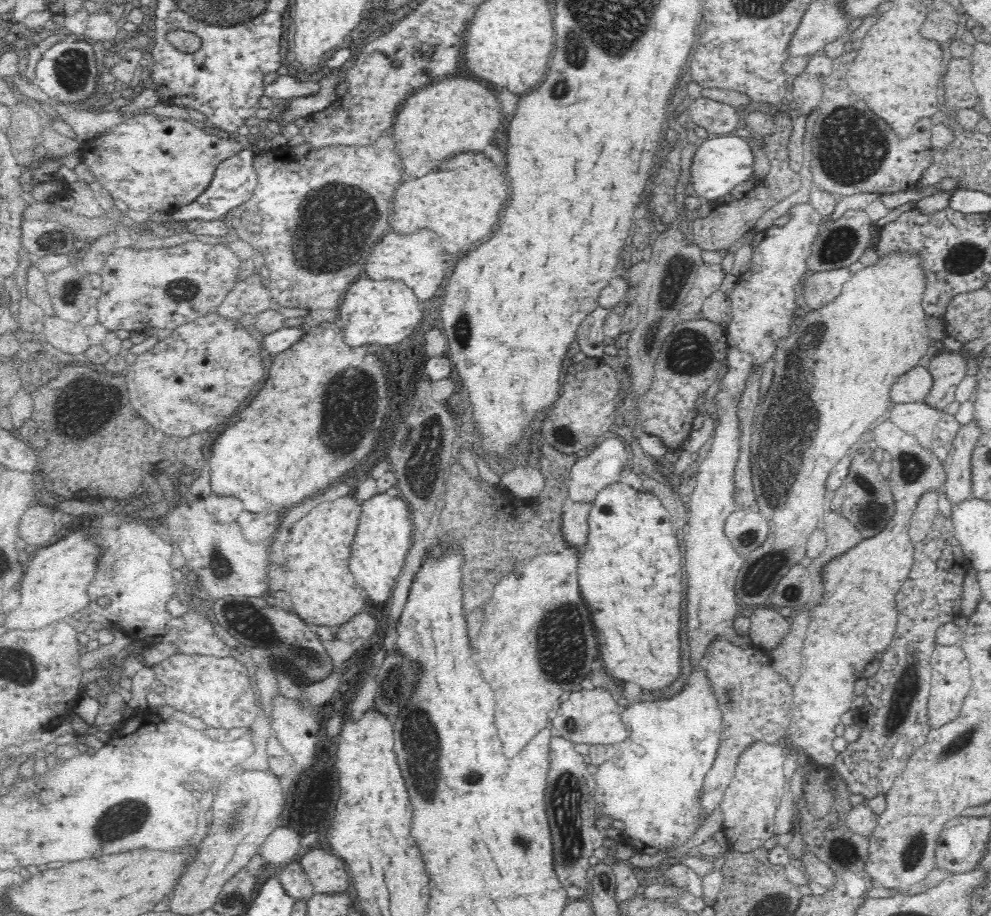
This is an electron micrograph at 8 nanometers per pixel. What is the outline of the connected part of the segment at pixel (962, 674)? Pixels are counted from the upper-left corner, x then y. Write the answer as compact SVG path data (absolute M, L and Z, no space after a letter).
M937 644L931 660L931 694L930 704L928 704L928 715L930 715L930 726L938 728L954 720L961 712L961 706L965 702L968 690L972 685L969 662L960 648L959 644L950 646L949 644Z

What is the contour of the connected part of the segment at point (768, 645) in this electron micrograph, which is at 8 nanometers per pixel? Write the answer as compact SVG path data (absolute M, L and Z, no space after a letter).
M757 606L747 611L749 618L749 638L763 650L771 651L789 632L790 621L778 612L778 609Z

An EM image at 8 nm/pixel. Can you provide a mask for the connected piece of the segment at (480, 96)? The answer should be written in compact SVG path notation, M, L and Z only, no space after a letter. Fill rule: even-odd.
M446 78L422 92L414 94L401 106L393 124L396 150L402 158L404 170L412 178L422 178L434 172L442 162L464 154L482 152L492 144L494 134L502 122L500 104L494 96L494 89L466 80L466 78Z

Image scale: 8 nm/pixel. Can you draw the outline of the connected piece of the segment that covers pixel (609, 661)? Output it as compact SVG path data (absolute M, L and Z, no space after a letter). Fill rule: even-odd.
M616 482L597 493L588 514L588 541L579 552L579 585L584 600L590 604L600 656L610 676L620 682L636 684L646 692L660 694L682 676L682 573L683 558L678 546L679 534L674 520L679 512L649 490L640 492L630 485Z

